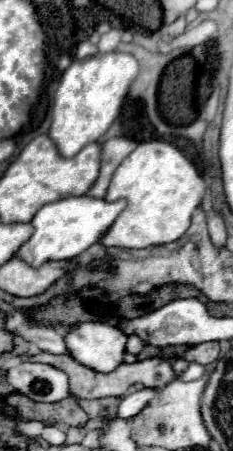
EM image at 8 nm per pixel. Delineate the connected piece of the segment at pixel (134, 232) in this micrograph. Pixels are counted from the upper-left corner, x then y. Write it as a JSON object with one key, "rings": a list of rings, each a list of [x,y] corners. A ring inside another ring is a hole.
{"rings":[[[144,141],[116,169],[106,201],[126,199],[128,207],[120,213],[108,233],[102,237],[106,247],[148,247],[180,239],[190,227],[194,209],[202,203],[206,185],[192,161],[188,161],[172,143]]]}

